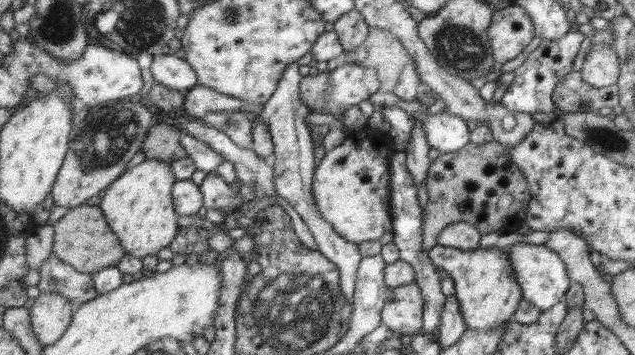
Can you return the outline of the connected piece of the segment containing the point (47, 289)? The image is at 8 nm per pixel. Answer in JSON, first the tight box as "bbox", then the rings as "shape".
{"bbox":[37,254,98,307],"shape":[[[53,254],[45,259],[39,270],[37,287],[42,293],[58,293],[76,307],[98,295],[91,273],[81,273]]]}

